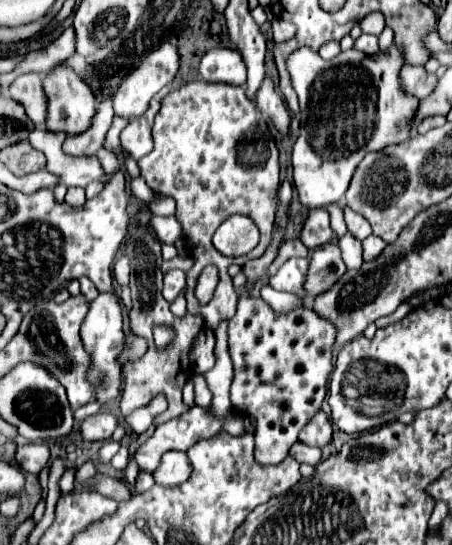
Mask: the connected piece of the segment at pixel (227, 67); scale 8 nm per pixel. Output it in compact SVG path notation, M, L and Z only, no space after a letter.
M212 48L200 60L200 78L206 82L224 82L242 86L246 82L246 66L234 48Z

